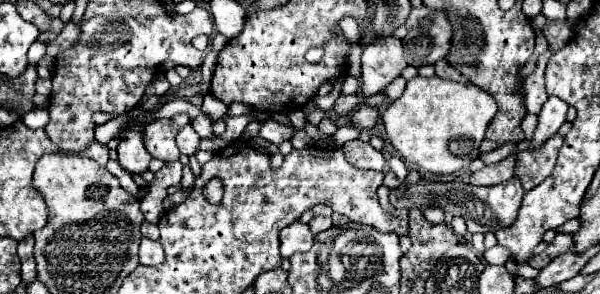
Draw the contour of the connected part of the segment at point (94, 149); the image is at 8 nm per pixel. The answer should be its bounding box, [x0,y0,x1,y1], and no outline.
[79,141,109,167]

